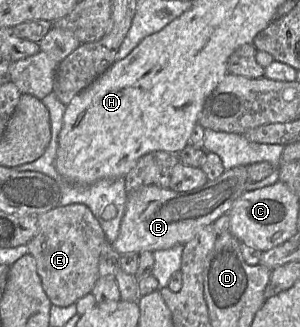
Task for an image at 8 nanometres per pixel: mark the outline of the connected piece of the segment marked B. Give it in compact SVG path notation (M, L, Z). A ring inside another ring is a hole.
M248 165L225 170L217 179L190 191L175 191L156 185L142 186L127 193L125 213L113 248L121 255L127 252L155 252L177 244L185 245L202 228L227 214L234 201L245 192Z

